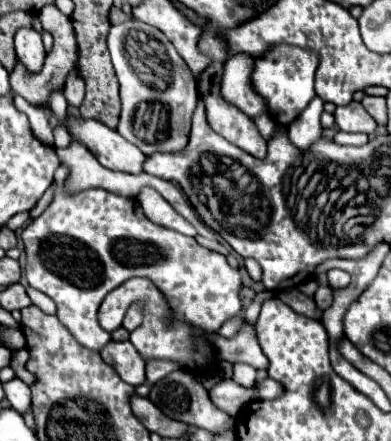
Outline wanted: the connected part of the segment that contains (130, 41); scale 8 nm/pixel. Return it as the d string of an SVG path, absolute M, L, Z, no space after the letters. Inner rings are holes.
M130 18L110 28L108 50L120 82L122 100L120 124L116 130L146 156L184 150L190 138L192 114L198 104L198 90L188 64L180 58L172 42L158 28ZM148 84L154 84L154 88Z

